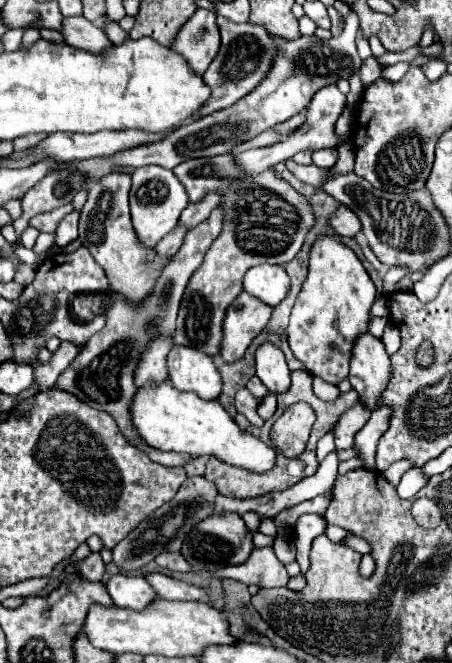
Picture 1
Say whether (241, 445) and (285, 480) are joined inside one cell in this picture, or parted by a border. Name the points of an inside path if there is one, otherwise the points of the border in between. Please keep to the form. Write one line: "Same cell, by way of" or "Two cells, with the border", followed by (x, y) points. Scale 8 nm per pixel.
Two cells, with the border (209, 457), (216, 457), (220, 462), (236, 468), (263, 474), (268, 470), (272, 470), (276, 465), (278, 453)

